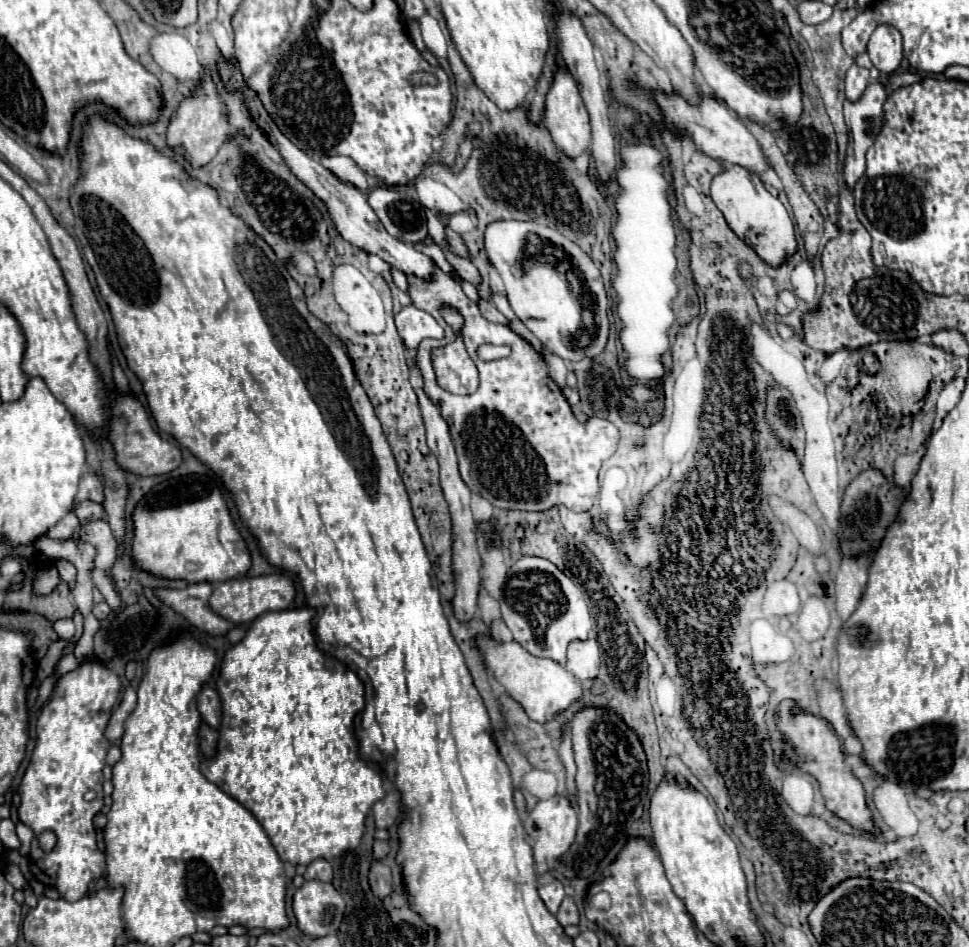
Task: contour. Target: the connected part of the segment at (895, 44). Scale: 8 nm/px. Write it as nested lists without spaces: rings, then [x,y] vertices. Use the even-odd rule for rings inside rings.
[[[877,26],[877,30],[873,32],[873,36],[869,40],[867,54],[873,62],[873,66],[881,74],[885,74],[885,76],[893,74],[901,66],[901,58],[903,58],[901,32],[893,26]]]

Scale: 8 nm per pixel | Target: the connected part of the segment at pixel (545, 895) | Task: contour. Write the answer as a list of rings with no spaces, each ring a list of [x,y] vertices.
[[[551,880],[549,884],[541,886],[539,888],[539,896],[543,898],[545,906],[555,914],[561,906],[561,900],[565,898],[565,890],[563,890],[563,884],[559,880]]]

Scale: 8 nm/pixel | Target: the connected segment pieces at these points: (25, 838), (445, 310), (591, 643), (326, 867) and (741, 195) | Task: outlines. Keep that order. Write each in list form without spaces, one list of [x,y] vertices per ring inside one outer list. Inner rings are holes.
[[[19,822],[17,824],[17,836],[19,836],[19,840],[21,840],[21,848],[19,848],[19,852],[21,852],[21,856],[27,856],[29,854],[29,844],[31,844],[31,840],[33,840],[33,830],[29,828],[29,826],[25,826],[23,822]]]
[[[441,306],[439,308],[439,312],[441,312],[441,316],[445,318],[445,322],[455,330],[455,334],[457,336],[461,336],[461,328],[463,328],[463,316],[453,308],[453,306]]]
[[[589,638],[589,640],[575,640],[569,644],[565,670],[569,670],[581,680],[587,680],[587,678],[597,678],[599,664],[601,664],[601,654],[597,640]]]
[[[319,858],[319,860],[313,860],[309,866],[307,866],[307,872],[303,874],[305,880],[321,880],[321,882],[331,882],[333,878],[333,868],[327,860]]]
[[[729,166],[721,174],[717,174],[711,182],[711,198],[715,206],[723,212],[727,224],[733,228],[733,232],[753,246],[753,250],[771,266],[783,264],[795,250],[797,250],[797,238],[793,222],[785,210],[785,206],[771,196],[759,176],[747,168],[741,166]]]

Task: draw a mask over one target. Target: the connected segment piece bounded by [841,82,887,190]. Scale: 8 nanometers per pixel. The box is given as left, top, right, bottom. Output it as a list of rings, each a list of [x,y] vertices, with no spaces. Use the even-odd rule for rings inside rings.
[[[871,82],[859,102],[847,102],[845,100],[845,124],[849,130],[849,144],[847,144],[847,152],[845,152],[845,164],[843,164],[841,180],[845,182],[845,186],[849,190],[853,190],[857,180],[865,174],[865,152],[869,146],[873,146],[873,138],[877,138],[875,134],[881,128],[881,120],[883,120],[881,106],[885,100],[887,100],[885,82]]]

